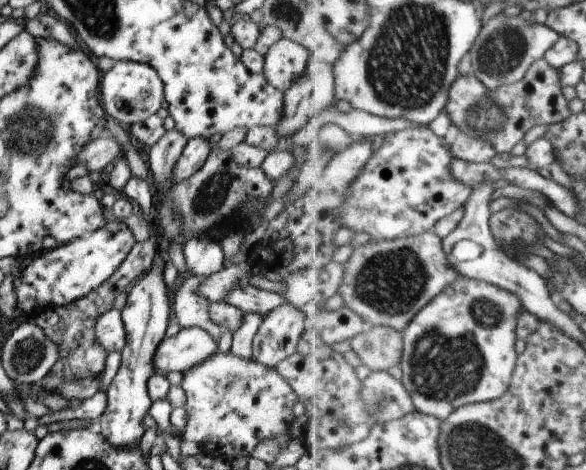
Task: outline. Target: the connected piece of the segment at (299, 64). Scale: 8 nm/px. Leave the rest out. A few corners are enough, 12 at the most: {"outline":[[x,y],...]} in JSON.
{"outline":[[283,37],[264,55],[262,75],[285,92],[311,55]]}

